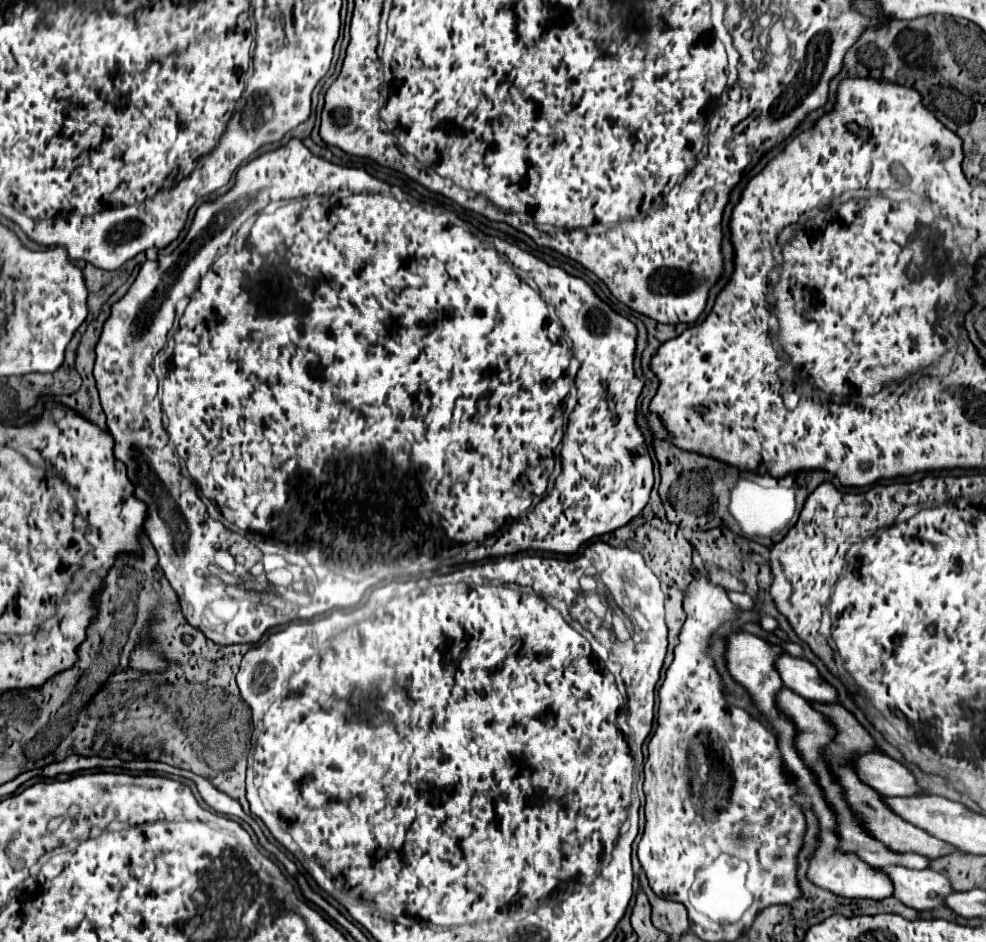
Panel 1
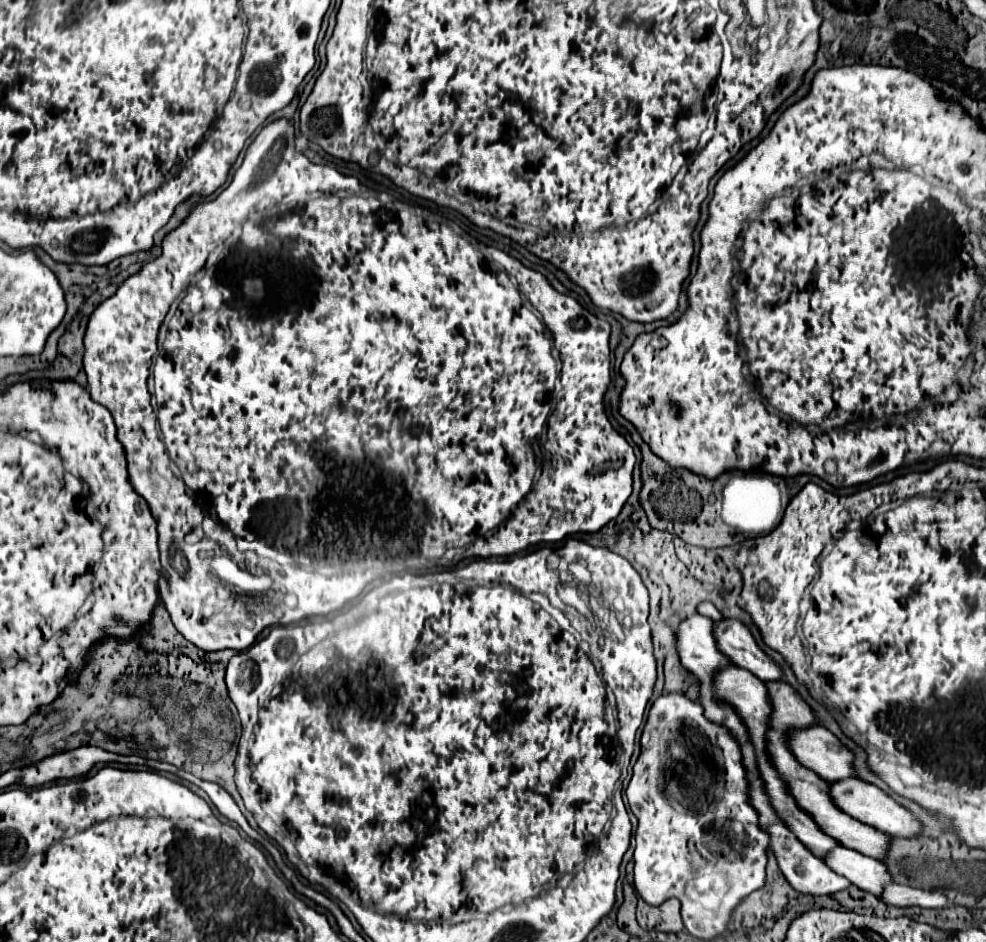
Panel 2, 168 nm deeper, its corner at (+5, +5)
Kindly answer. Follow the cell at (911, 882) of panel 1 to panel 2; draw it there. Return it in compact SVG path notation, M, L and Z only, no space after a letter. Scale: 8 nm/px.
M834 847L828 851L822 861L834 871L846 877L852 885L856 885L862 891L868 891L872 895L880 895L880 889L886 883L892 883L890 873L886 865L880 859L874 857L864 857L862 853L856 853L852 849L844 847Z

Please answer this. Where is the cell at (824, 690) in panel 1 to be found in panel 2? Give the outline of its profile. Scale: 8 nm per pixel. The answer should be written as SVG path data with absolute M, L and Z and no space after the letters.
M720 619L712 625L716 649L724 653L736 667L754 673L762 681L780 679L780 667L758 647L750 629L736 619Z

